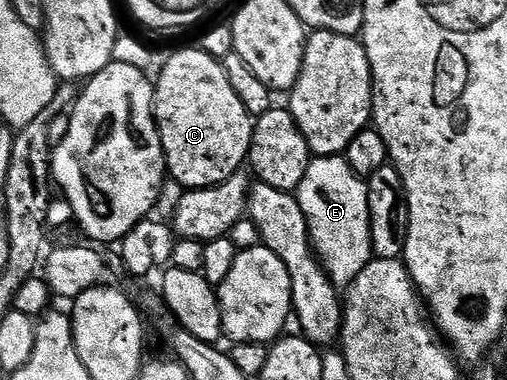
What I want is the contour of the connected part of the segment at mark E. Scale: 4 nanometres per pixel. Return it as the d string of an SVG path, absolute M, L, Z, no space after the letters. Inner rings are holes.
M315 157L310 163L304 180L298 185L296 197L304 212L306 222L310 225L310 241L319 259L324 263L331 279L339 287L349 287L354 278L360 276L361 270L370 263L374 253L374 239L370 234L369 185L347 164L345 157Z

